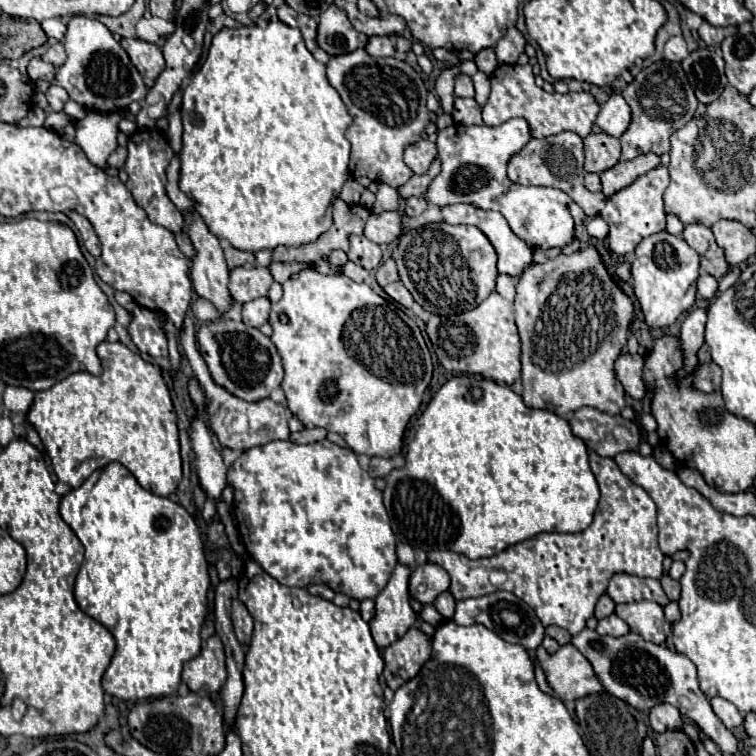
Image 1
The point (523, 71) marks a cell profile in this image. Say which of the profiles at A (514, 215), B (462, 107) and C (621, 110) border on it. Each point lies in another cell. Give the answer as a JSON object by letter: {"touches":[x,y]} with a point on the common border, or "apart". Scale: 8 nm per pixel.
{"A":{"touches":[512,118]},"B":{"touches":[481,116]},"C":{"touches":[596,117]}}

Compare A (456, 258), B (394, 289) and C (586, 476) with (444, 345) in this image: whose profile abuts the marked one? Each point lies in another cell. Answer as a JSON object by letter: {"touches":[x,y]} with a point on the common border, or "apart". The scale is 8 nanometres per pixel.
{"A":{"touches":[464,311]},"B":"apart","C":{"touches":[484,378]}}

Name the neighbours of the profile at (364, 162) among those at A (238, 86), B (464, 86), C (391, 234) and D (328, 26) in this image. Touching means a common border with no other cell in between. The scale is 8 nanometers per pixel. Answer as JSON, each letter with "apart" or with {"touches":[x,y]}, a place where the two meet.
{"A":{"touches":[348,114]},"B":"apart","C":"apart","D":{"touches":[347,52]}}

